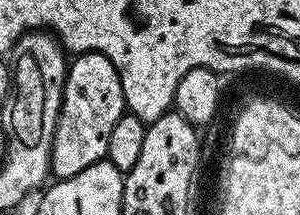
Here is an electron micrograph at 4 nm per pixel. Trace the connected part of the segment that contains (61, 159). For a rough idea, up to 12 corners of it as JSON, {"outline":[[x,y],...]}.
{"outline":[[77,56],[52,141],[53,178],[106,159],[126,110],[109,57]]}

